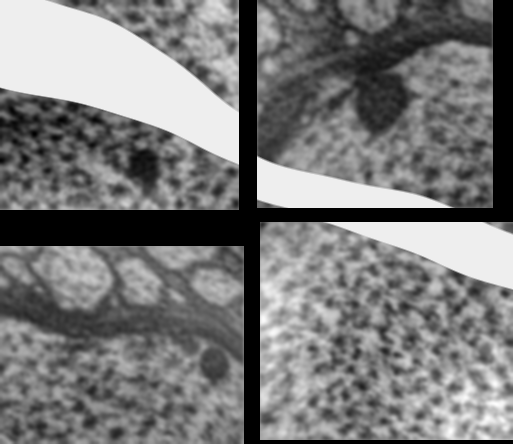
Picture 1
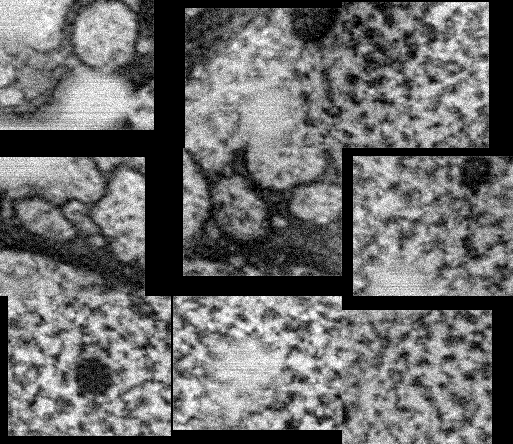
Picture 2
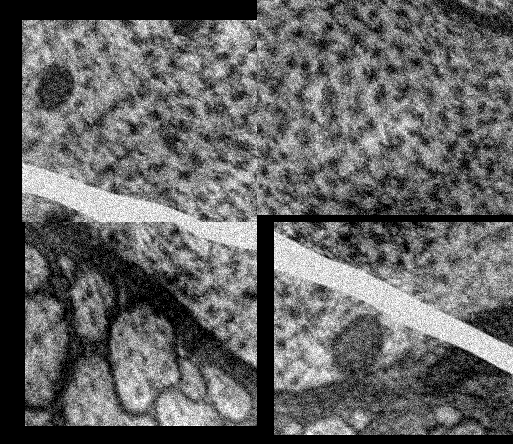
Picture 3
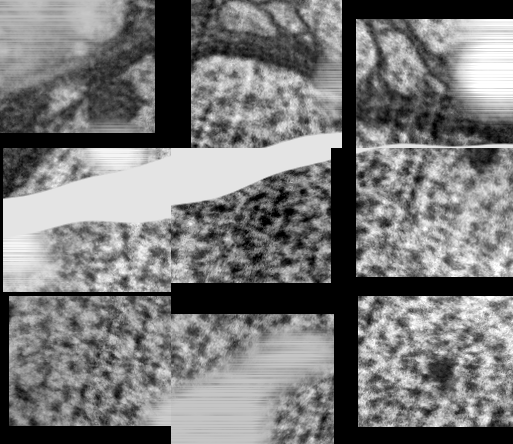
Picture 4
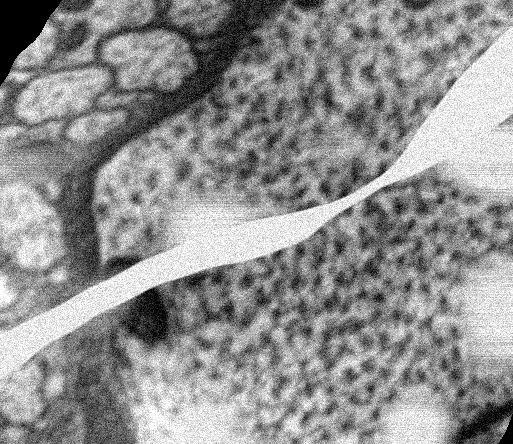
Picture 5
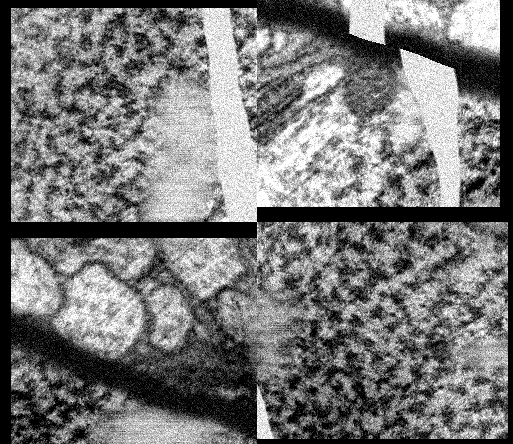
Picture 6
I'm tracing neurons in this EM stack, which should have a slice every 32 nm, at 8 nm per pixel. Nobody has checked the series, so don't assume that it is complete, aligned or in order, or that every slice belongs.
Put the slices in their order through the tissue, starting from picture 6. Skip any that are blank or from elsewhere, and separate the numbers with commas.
6, 4, 1, 3, 5, 2

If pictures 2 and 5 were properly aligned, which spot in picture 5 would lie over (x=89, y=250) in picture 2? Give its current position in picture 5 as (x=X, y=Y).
(x=151, y=107)

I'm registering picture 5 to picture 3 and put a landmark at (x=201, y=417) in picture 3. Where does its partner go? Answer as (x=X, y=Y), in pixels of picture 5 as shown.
(x=76, y=102)

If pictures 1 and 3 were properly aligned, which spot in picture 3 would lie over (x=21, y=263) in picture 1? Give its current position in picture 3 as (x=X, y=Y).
(x=186, y=386)

